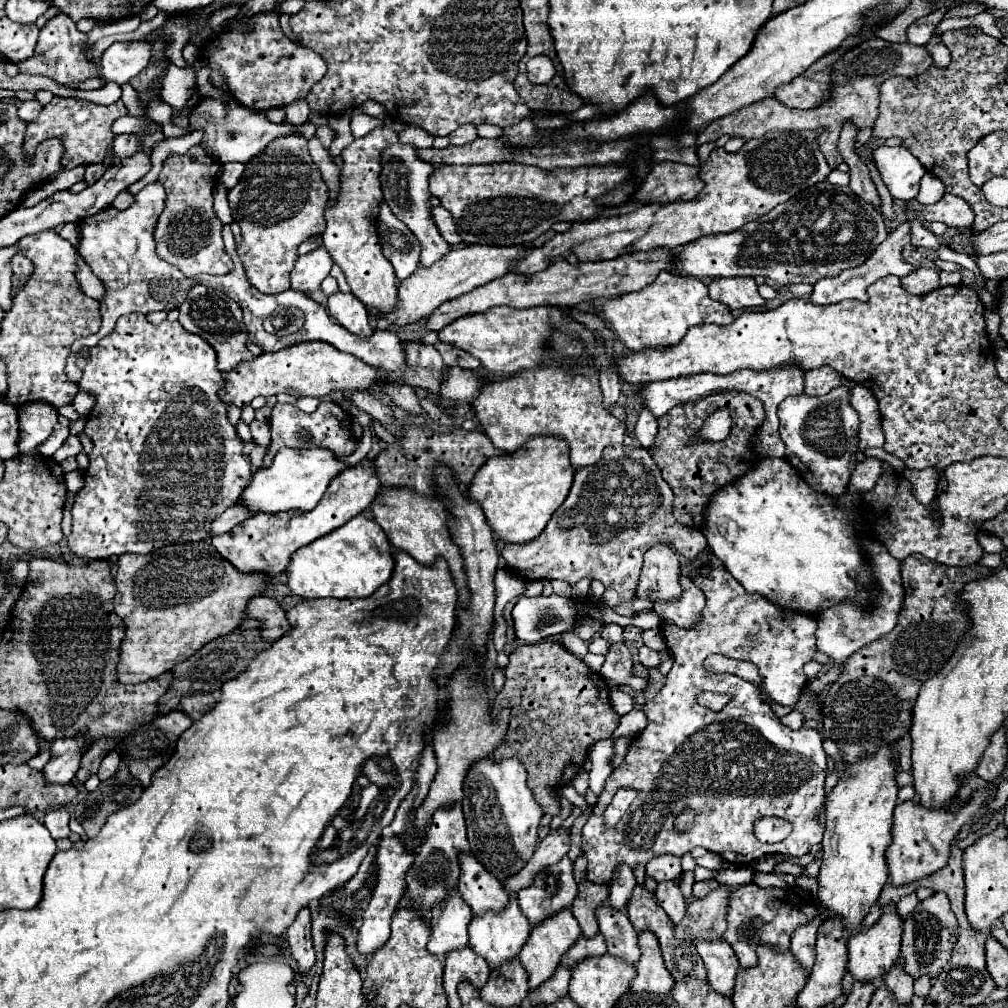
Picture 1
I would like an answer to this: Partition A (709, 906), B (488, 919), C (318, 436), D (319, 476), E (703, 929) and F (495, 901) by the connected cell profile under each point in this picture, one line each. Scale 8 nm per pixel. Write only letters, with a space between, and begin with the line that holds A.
A E
B
C
D
F

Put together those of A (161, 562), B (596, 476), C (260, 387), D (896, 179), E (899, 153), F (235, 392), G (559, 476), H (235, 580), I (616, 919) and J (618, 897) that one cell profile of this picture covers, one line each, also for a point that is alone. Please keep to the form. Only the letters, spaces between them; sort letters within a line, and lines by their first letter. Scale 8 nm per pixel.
A H
B
C F
D E
G
I
J

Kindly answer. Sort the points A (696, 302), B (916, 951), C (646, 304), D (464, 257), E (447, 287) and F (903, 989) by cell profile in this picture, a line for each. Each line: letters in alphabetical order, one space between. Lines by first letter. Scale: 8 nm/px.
A C
B
D E
F

